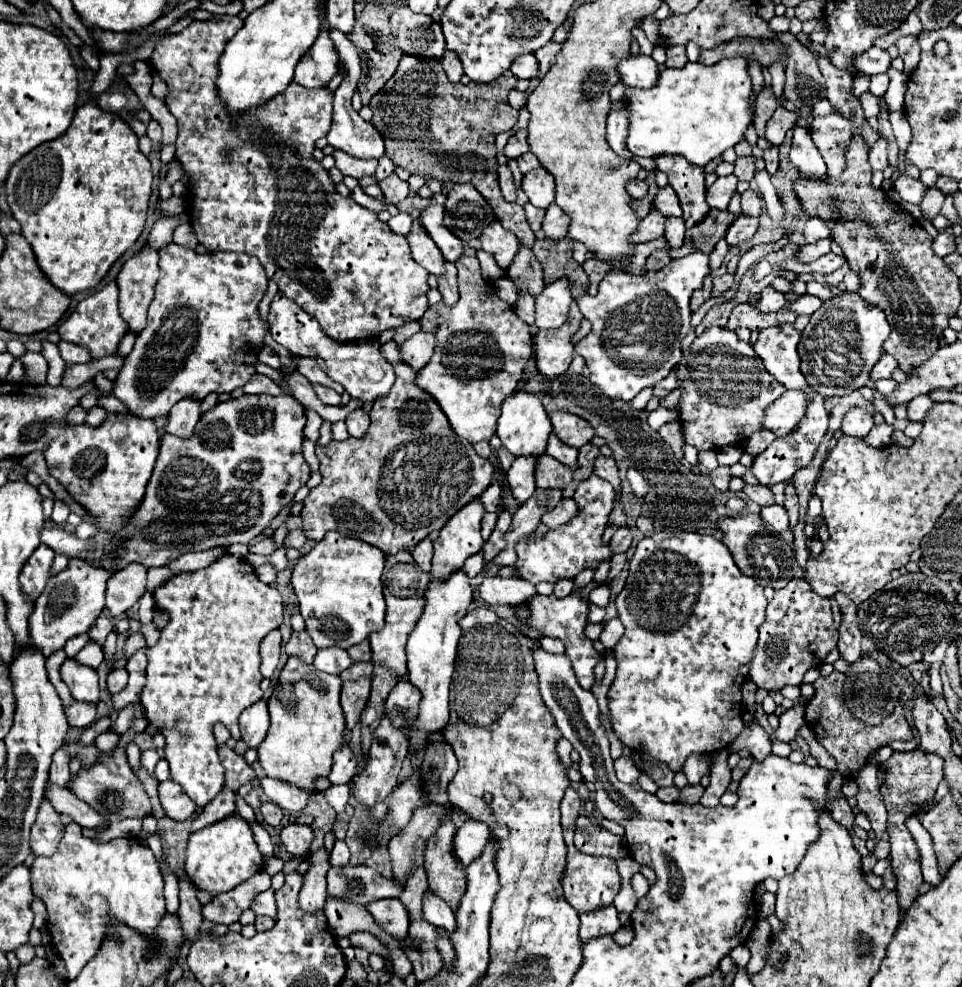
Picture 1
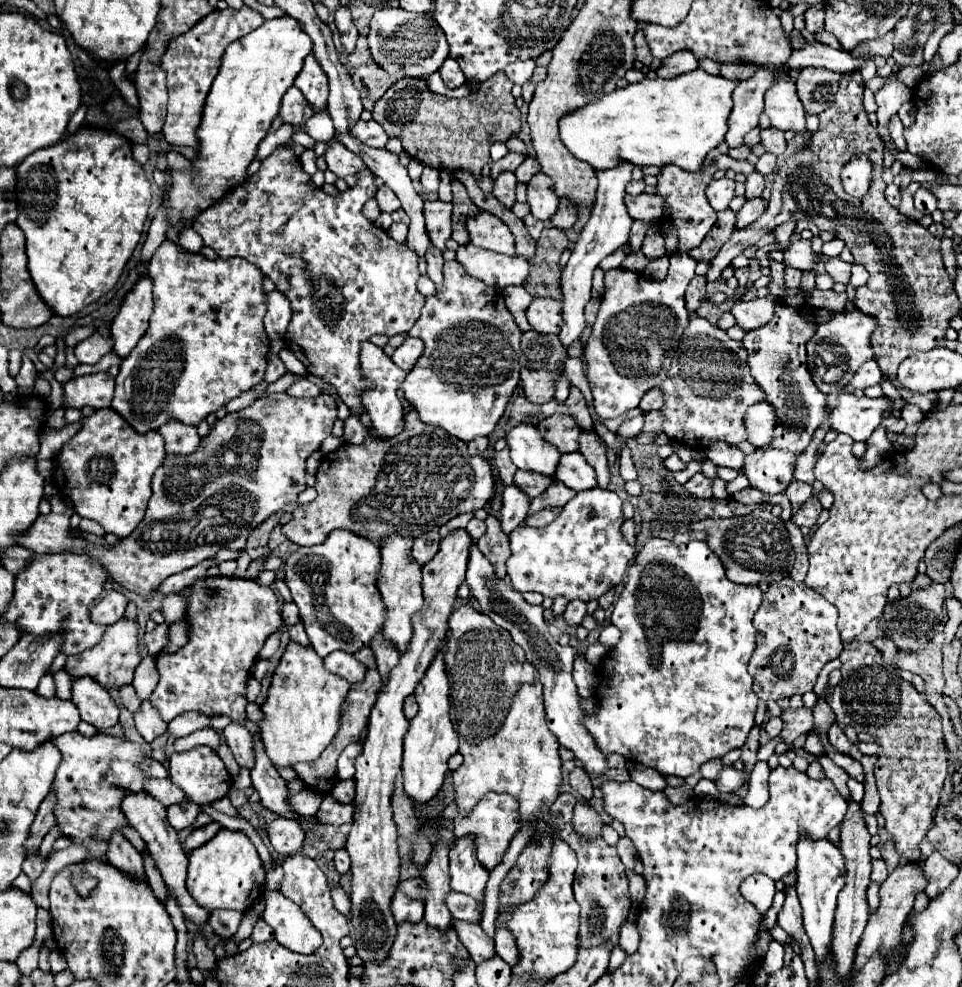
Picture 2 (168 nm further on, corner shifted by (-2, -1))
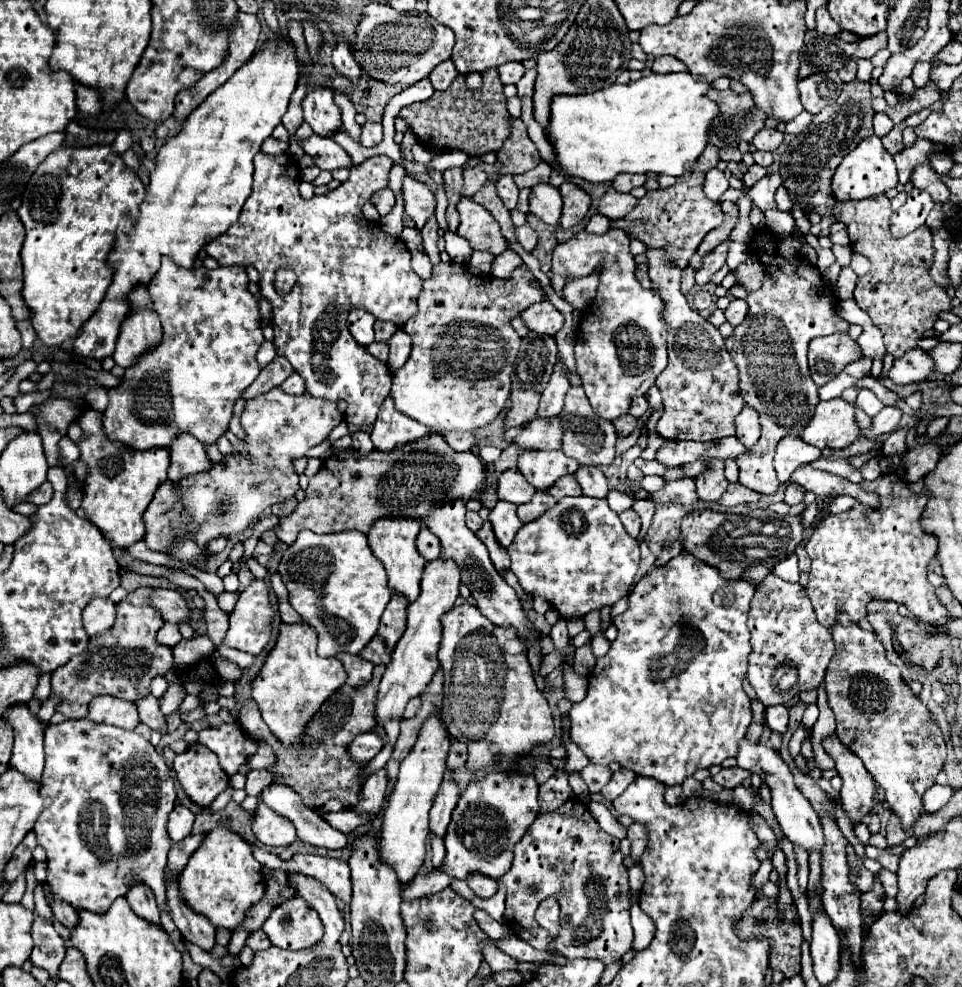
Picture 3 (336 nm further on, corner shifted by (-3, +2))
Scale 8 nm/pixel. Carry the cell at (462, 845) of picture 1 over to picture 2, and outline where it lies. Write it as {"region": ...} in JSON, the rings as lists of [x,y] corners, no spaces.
{"region":[[[463,835],[455,839],[449,851],[449,869],[451,869],[451,889],[459,893],[473,895],[475,899],[483,899],[485,883],[489,879],[489,871],[481,867],[475,855],[475,835]]]}

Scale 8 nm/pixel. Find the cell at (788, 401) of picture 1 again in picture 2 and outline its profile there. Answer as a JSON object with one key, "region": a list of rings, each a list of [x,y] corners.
{"region":[[[767,401],[757,403],[745,413],[745,423],[749,433],[747,441],[757,447],[763,447],[773,439],[773,431],[777,427],[777,411]]]}

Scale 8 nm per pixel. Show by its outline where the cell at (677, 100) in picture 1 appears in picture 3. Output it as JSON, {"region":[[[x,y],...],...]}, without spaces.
{"region":[[[688,72],[678,74],[650,74],[638,82],[612,84],[608,88],[596,90],[584,96],[554,96],[550,104],[550,126],[548,142],[556,152],[556,166],[564,176],[576,176],[594,184],[612,182],[620,172],[630,174],[668,174],[682,176],[688,164],[694,164],[708,144],[708,128],[712,120],[720,114],[716,102],[712,102],[706,92],[710,84],[704,80],[694,80]]]}

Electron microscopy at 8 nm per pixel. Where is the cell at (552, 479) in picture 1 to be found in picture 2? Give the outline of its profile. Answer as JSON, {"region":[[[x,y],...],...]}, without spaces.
{"region":[[[517,471],[515,473],[515,485],[519,485],[531,499],[541,495],[545,491],[545,487],[549,487],[549,483],[553,483],[555,479],[549,479],[547,475],[537,475],[535,471]]]}

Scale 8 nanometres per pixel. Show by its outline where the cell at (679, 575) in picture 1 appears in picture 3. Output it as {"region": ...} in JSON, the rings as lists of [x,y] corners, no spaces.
{"region":[[[682,552],[680,556],[672,558],[666,566],[652,568],[630,592],[628,600],[630,606],[624,614],[616,616],[612,622],[618,628],[618,638],[612,642],[606,656],[598,658],[594,670],[590,672],[588,680],[588,694],[582,702],[574,704],[570,710],[570,736],[574,744],[588,756],[590,762],[608,766],[610,762],[618,762],[620,766],[632,770],[638,776],[650,776],[666,786],[680,786],[688,776],[692,776],[698,768],[710,768],[714,764],[720,764],[728,756],[736,756],[738,752],[738,740],[744,738],[746,728],[752,722],[752,710],[750,710],[750,698],[746,696],[742,688],[742,680],[746,678],[748,668],[748,654],[750,654],[750,630],[746,626],[750,600],[754,596],[754,586],[744,580],[724,580],[716,568],[710,568],[708,564],[702,564],[698,558],[690,556],[688,552]]]}

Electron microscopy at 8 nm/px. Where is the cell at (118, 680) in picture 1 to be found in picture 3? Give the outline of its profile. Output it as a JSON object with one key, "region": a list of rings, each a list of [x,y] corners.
{"region":[[[152,694],[138,700],[136,702],[136,708],[138,708],[138,714],[140,714],[140,720],[144,724],[148,724],[152,730],[158,730],[160,734],[168,734],[168,726],[166,726],[166,718],[164,714],[160,712],[160,704],[158,704],[158,698],[154,698]]]}

